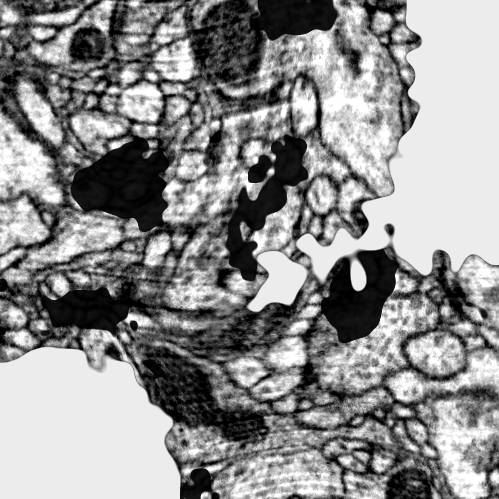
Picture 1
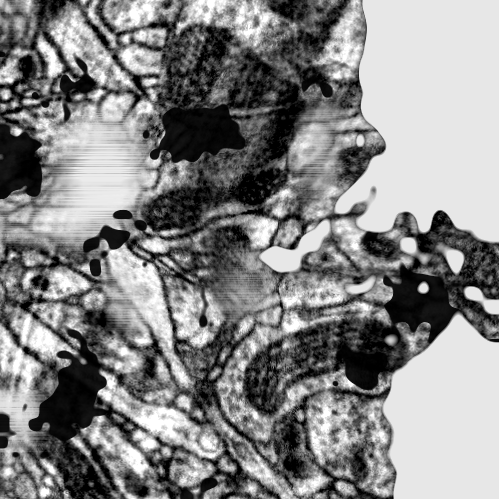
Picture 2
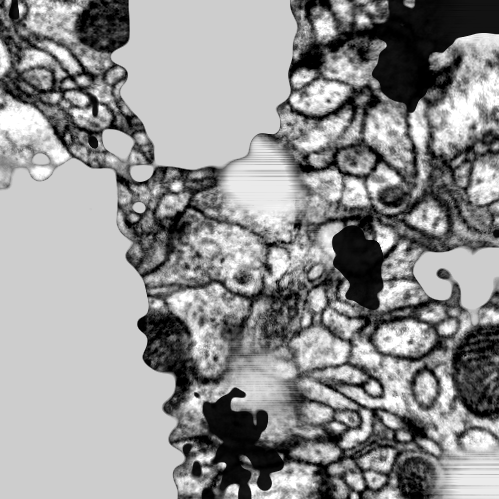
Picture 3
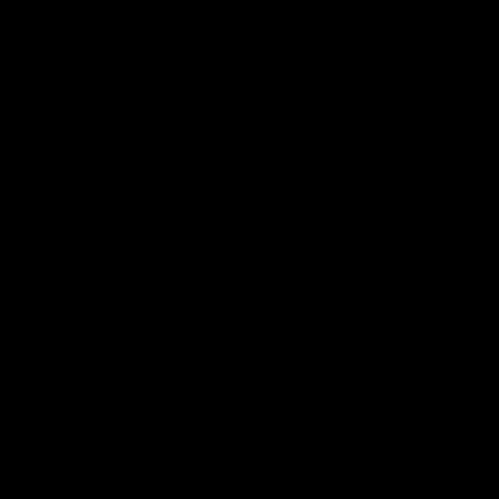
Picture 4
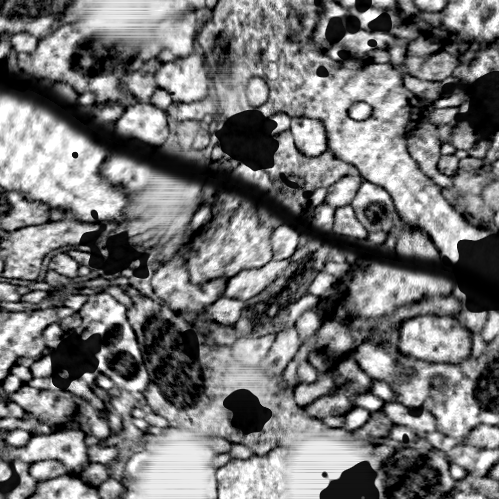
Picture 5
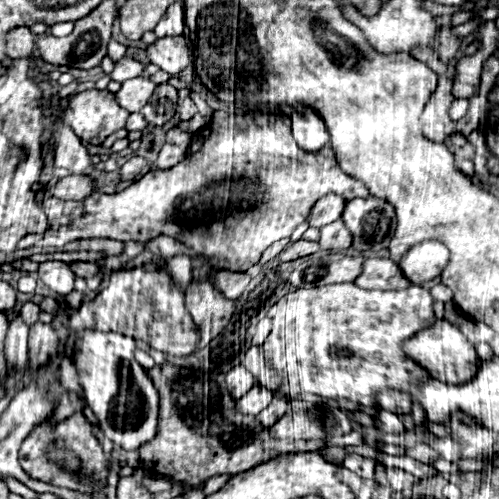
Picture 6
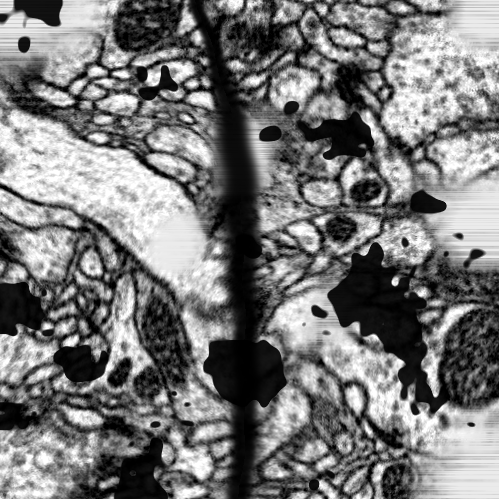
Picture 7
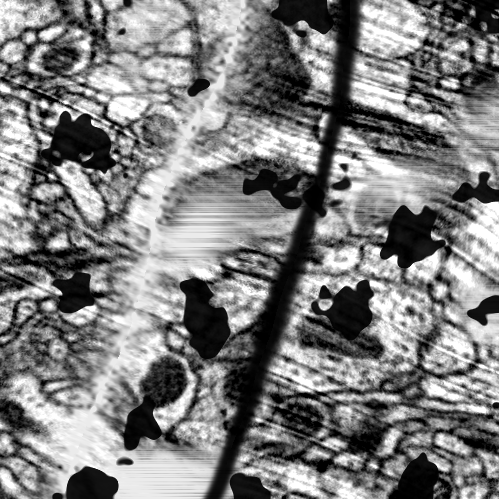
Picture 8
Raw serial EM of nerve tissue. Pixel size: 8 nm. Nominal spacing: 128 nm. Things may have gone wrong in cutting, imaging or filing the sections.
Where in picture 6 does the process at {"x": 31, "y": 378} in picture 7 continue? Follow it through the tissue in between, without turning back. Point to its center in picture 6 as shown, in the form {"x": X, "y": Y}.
{"x": 70, "y": 379}

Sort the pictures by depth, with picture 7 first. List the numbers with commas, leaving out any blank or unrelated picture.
7, 3, 5, 1, 6, 8, 2

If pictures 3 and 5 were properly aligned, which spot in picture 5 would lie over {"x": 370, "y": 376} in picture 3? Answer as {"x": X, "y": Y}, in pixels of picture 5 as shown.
{"x": 372, "y": 367}

